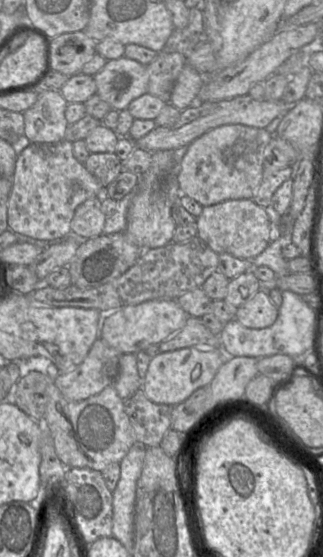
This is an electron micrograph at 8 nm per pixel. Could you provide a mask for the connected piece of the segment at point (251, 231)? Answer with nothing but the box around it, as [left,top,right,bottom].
[197,199,275,260]

